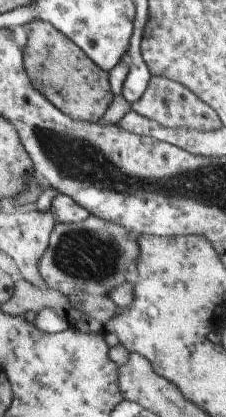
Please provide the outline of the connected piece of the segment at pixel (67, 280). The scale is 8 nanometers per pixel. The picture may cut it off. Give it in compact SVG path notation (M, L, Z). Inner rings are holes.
M89 215L89 218L83 222L57 223L51 230L49 244L39 260L39 274L49 289L64 295L81 291L97 297L107 296L111 294L111 290L127 282L128 267L137 266L139 237L133 236L134 238L130 240L130 235L133 236L131 232L127 231L127 228L123 228L123 224L105 222L95 215Z

